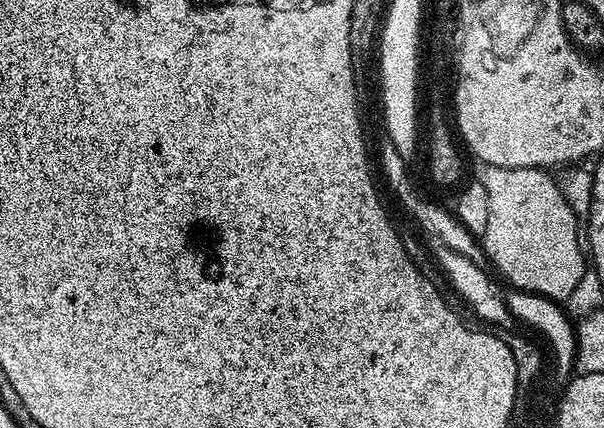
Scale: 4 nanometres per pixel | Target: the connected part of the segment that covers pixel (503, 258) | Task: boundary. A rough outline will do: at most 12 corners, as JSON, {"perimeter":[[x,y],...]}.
{"perimeter":[[485,167],[483,250],[518,291],[565,301],[579,216],[540,167]]}

